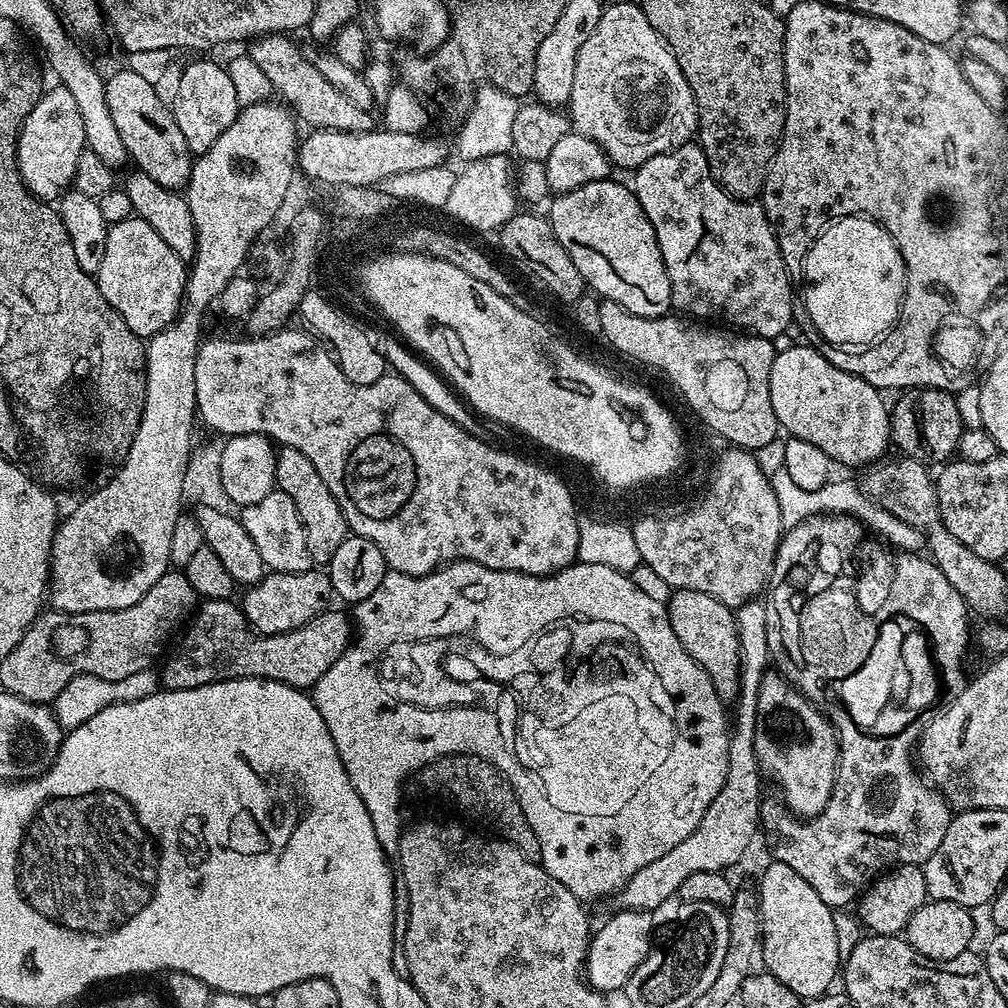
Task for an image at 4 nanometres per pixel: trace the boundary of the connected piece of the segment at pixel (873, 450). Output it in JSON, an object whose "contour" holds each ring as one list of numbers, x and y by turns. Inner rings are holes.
{"contour":[[796,342,792,349,784,350,777,353,772,359,770,366,770,406,774,406,774,414,776,420,779,422,781,429,787,433,789,437,797,440,805,440,811,442,813,446,818,446,818,450,822,450,833,462,840,464,864,464,863,466,871,466,885,455,883,454,887,448,890,448,890,426,888,425,888,418,890,415,889,405,884,405,881,389,870,386,870,382,866,382,862,378,858,378,854,374,850,374,846,370,838,370,838,366,834,366,828,359,820,353,819,347,807,348,802,342]]}

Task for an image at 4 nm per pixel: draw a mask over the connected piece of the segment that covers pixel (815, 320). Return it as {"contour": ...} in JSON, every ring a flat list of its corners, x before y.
{"contour":[[841,216,826,224,821,229,816,239,812,241,808,248,807,254,804,256,804,263,802,265,802,273,806,280,804,288,804,304,802,304,803,311,811,320,811,324,815,326,817,335,829,344,837,346,845,346,848,348,864,348,876,342,881,336,888,332,892,325,895,324,900,312,901,298,904,296,905,288,905,263,902,262,902,256,898,254,897,247,894,246,893,239,884,231,880,224,874,223,864,216]]}

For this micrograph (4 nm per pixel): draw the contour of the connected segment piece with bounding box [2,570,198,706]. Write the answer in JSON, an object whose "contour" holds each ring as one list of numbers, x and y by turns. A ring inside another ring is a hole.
{"contour":[[169,570,162,578,158,578,158,582,154,582,154,586,150,586,146,594,142,594,142,598,138,598,138,602,134,602,134,606,126,606,122,610,53,611,52,616,41,614,25,632,22,642,18,642,18,646,14,646,14,650,10,650,10,654,6,654,6,658,2,661,3,691,33,700,35,704,48,706,56,701,62,690,66,690,66,682,70,682,75,676,97,676,103,680,130,678,130,674,138,674,142,670,152,668,155,660,160,655,161,657,165,655,164,647,167,646,172,631,180,623,181,625,185,623,186,617,197,604,196,591,184,577,183,571]]}

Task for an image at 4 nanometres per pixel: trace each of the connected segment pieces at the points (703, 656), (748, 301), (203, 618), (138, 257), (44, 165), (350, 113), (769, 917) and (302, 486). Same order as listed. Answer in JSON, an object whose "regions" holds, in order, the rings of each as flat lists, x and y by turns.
{"regions":[[[676,590,671,595,667,597,666,607,670,626,674,626,674,634,678,634,682,650,686,650,686,654,706,670,721,700,735,701,740,694,740,647,733,609,698,590]],[[689,142,680,144,677,148,671,148,668,152,658,154,646,162,639,164,631,173,630,187,632,193,638,198,646,218,650,218,650,226,654,226,654,234,658,242,658,250,662,252,662,262,666,268,666,274,672,287,672,308,677,313,688,318,695,318,700,322,715,322,720,326,727,326,732,330,739,330,741,333,750,336,761,336,772,341,776,335,789,331,794,324,794,307,792,308,792,284,790,274,784,265,784,259,780,253,780,247,776,241,776,235,772,224,766,218,764,205,760,202,750,200,735,200,730,194,726,194,716,184,716,179,710,174,706,154,700,148,699,143]],[[204,600,191,617,192,625,191,620,187,625,189,628,184,641,177,646,172,657,167,657,168,665,162,671,163,687,173,692,223,680,261,676,301,690,311,689,318,678,330,670,332,663,344,655,350,644,348,638,352,636,352,628,349,617,347,620,342,613,332,611,321,612,292,632,261,636,250,627,239,603,232,600]],[[133,218,111,225,106,238,106,254,102,266,94,274,106,302,141,338,151,338,176,319,184,298,186,264,158,238,150,222]],[[63,86,49,87,40,97,34,110,26,114,20,135,16,138,16,169,22,182,38,200,59,201,73,187,74,170,78,158,86,151,86,130,82,126,82,114,74,103,70,90]],[[287,35,259,36,247,45,246,54,252,59,254,66,258,66,262,74,266,74,266,78,272,83,273,93,291,109,301,125,309,124,309,129,325,132,373,131,371,116,373,113,369,109,351,104,323,77,312,60,300,53,299,48]],[[773,859,772,864,764,868,764,873,760,876,760,888,758,895,760,898,760,947,758,956,764,959,763,971,770,973,782,986,789,990,794,990,805,1001,814,1000,818,996,823,996,829,991,832,983,837,983,838,973,842,968,842,957,838,950,838,937,834,930,833,909,829,908,822,898,818,898,818,893,814,891,814,886,806,882,806,878,799,876,791,866,786,866,786,862]],[[281,447,275,457,276,477,275,487,290,496,291,501,298,510,298,518,302,518,302,526,306,534,306,550,310,550,313,565,326,566,334,558,334,550,342,546,342,542,350,529,334,494,318,478,318,472,304,455,293,448]]]}

